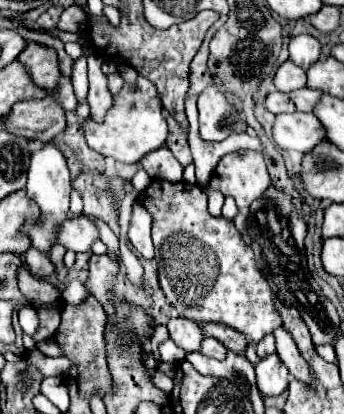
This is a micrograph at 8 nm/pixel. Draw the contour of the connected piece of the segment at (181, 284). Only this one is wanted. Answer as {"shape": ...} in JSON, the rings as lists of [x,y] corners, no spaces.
{"shape":[[[153,180],[153,184],[139,196],[141,204],[153,214],[153,240],[155,240],[155,260],[163,262],[159,268],[159,284],[169,304],[173,304],[179,316],[189,318],[197,324],[215,322],[229,326],[245,334],[251,342],[259,342],[265,334],[271,334],[283,324],[281,314],[275,306],[275,292],[257,268],[253,250],[243,242],[241,234],[232,220],[209,216],[207,194],[195,184],[179,182],[167,184],[165,180]]]}

